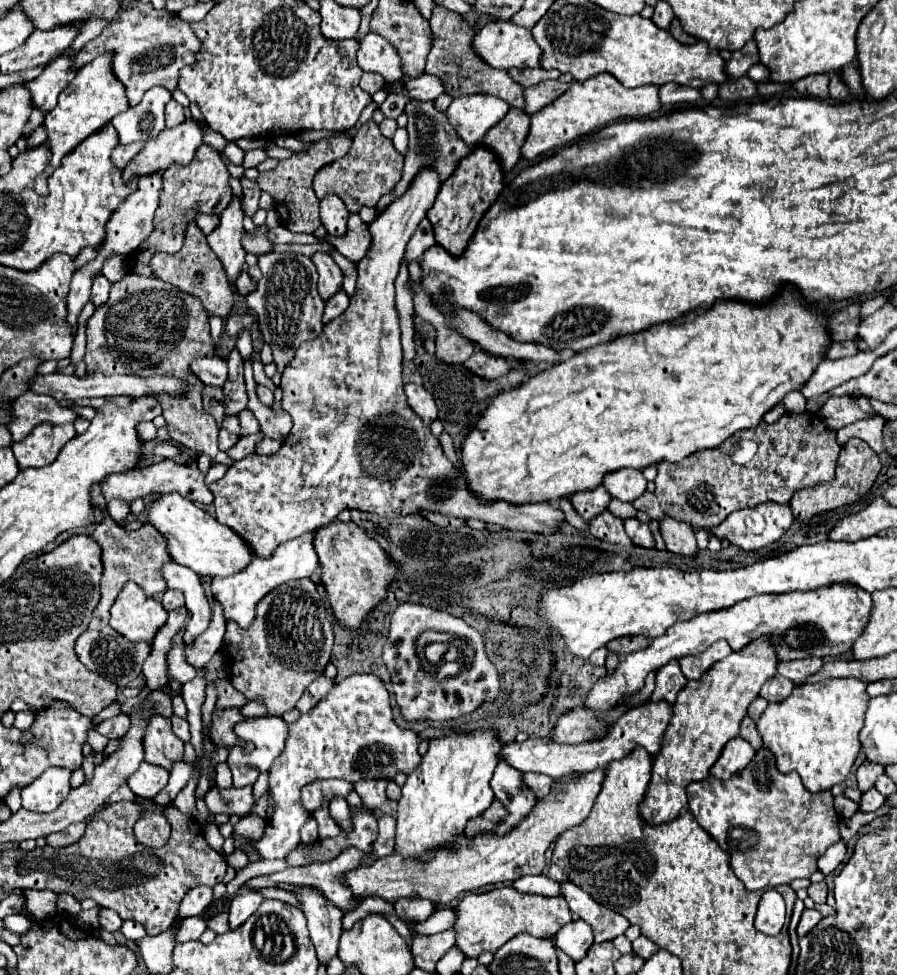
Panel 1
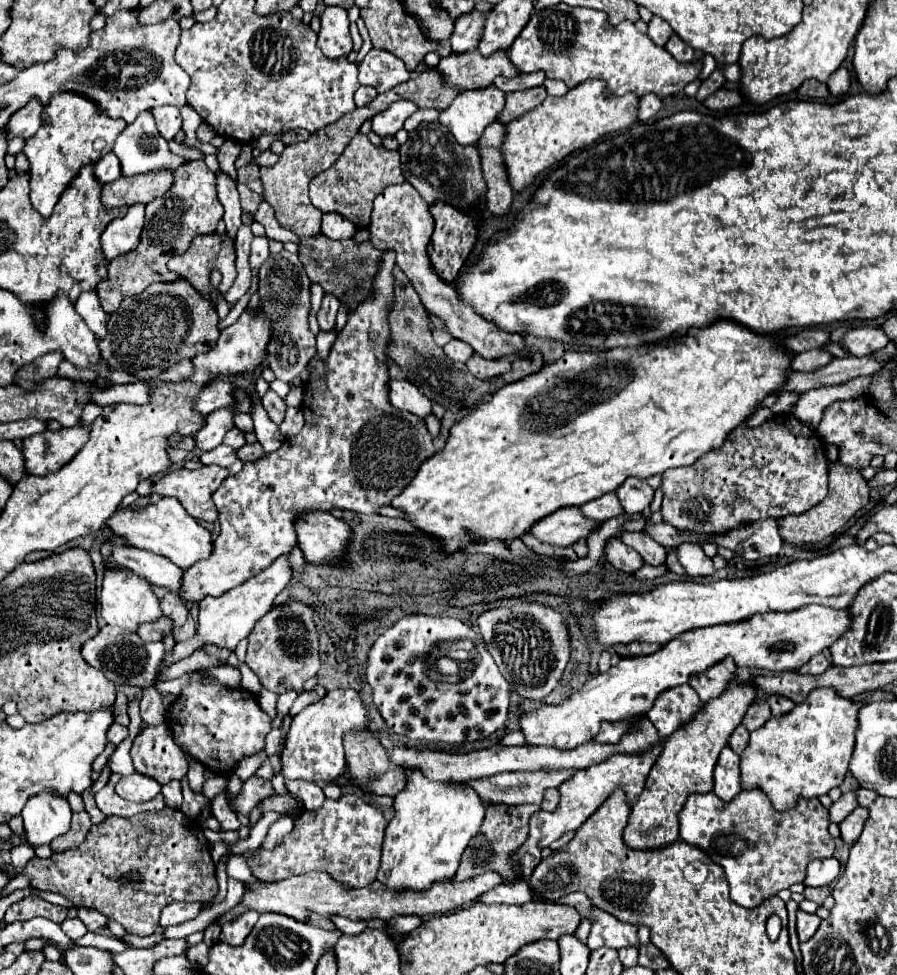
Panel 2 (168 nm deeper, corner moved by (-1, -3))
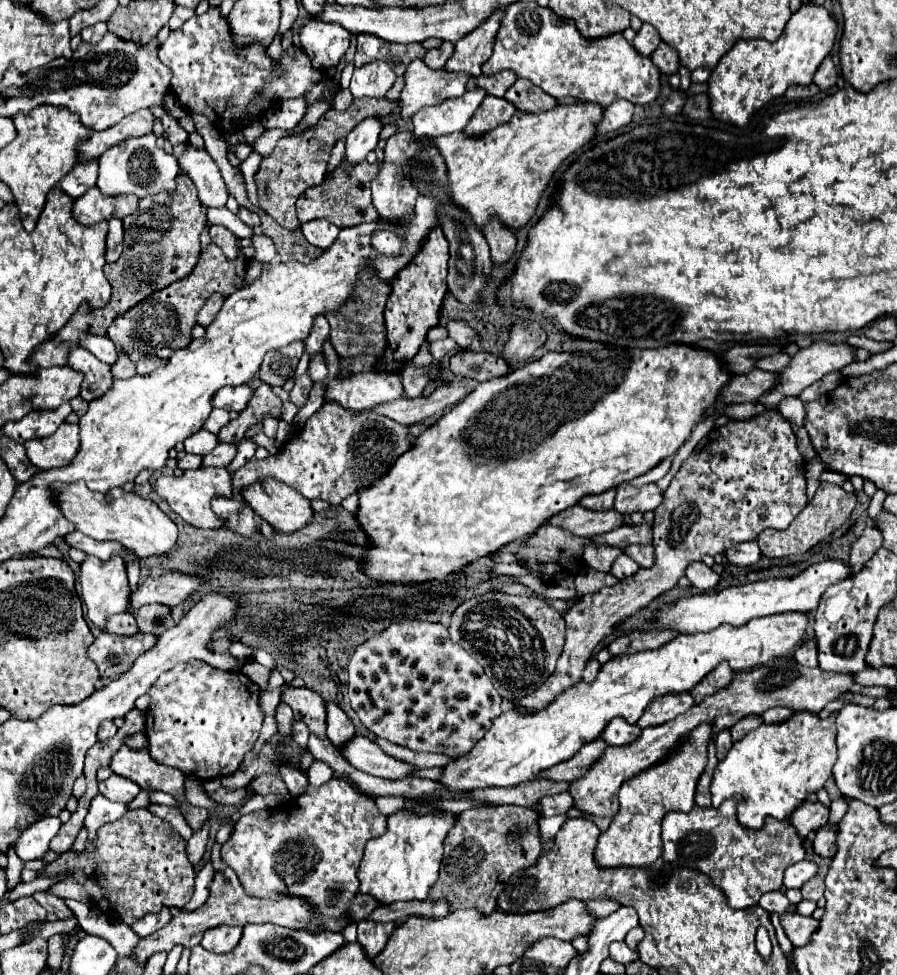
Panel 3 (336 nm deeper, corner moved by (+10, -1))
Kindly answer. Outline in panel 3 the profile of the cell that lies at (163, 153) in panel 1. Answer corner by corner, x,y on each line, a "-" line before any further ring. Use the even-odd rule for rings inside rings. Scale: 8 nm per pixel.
92,188
88,190
88,194
76,198
76,202
72,204
72,216
82,226
92,226
110,218
122,220
124,216
132,214
136,206
138,206
138,198
132,198
130,194
120,198
104,198
100,190

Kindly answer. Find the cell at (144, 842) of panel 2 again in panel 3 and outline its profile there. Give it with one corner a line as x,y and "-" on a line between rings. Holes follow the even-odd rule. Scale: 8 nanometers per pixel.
146,808
128,810
116,822
104,824
98,830
94,846
92,852
64,852
56,862
48,864
40,876
74,870
74,880
86,886
92,906
126,924
150,912
160,912
166,904
168,908
182,908
190,900
194,892
194,866
186,856
186,840
168,822
150,814

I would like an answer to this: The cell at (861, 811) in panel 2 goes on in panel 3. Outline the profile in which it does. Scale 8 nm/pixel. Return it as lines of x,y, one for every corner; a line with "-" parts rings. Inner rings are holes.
828,826
820,828
820,832
816,832
816,838
814,838
814,852
818,856
826,856
826,858
832,858
836,854
836,830
828,830

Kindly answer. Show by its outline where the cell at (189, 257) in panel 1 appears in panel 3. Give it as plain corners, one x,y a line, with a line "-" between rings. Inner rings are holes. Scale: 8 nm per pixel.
212,224
210,234
212,234
212,242
218,244
224,250
226,258
236,258
238,256
238,238
228,228

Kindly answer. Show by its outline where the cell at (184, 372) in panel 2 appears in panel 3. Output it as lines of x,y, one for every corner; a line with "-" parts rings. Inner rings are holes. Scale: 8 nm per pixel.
151,357
151,358
144,358
144,360
138,360
136,362
136,372
138,374
150,374
156,368
166,365
167,360
158,358
158,357

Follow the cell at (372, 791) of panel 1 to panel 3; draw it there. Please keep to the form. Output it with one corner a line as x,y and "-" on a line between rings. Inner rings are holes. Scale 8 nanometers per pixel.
326,702
326,726
328,726
328,738
334,746
342,746
344,742
348,742
348,738
352,738
354,726
348,720
348,716
344,714
344,710
338,708
338,704
334,702

